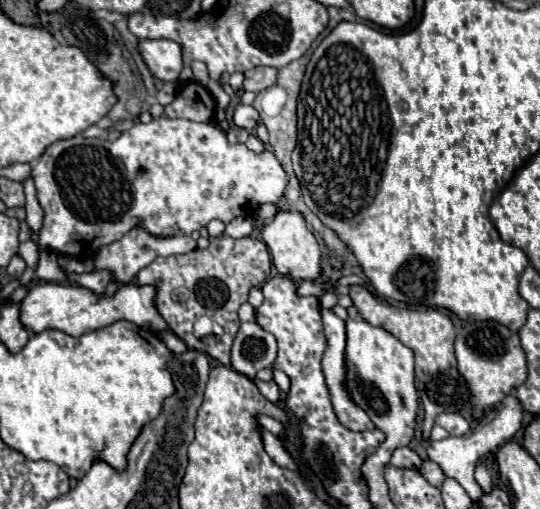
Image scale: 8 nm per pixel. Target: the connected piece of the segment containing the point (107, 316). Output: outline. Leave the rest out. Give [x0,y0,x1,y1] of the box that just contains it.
[20,283,164,337]

